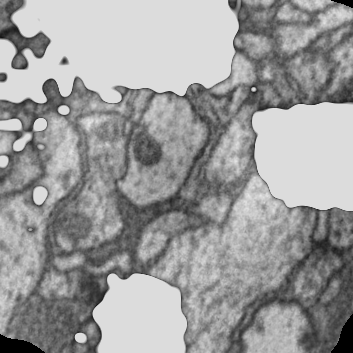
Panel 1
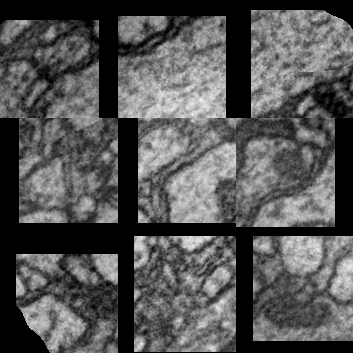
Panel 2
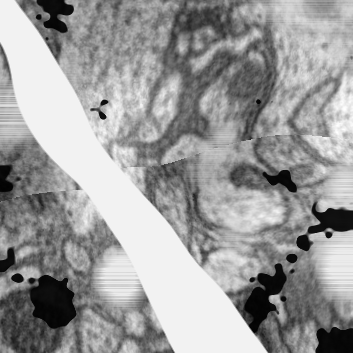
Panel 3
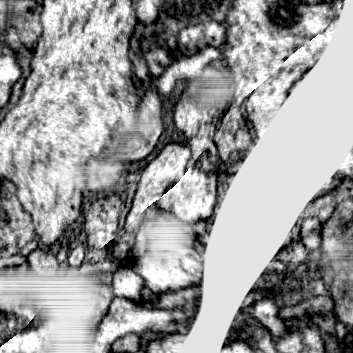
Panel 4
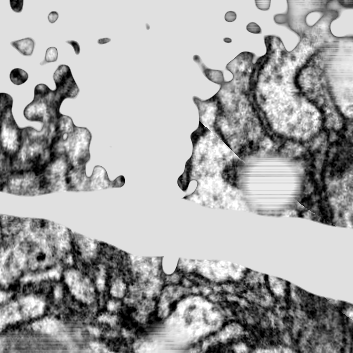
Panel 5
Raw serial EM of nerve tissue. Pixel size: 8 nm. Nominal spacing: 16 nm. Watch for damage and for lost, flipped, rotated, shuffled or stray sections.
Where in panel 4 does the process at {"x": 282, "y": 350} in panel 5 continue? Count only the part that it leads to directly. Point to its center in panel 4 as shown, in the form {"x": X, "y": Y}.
{"x": 315, "y": 304}

